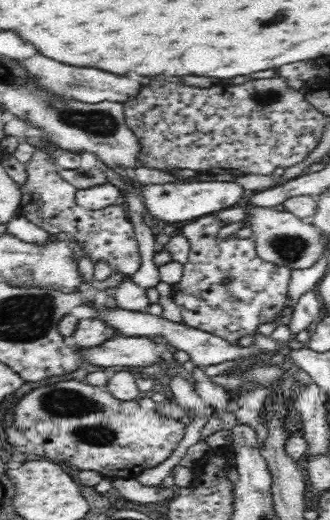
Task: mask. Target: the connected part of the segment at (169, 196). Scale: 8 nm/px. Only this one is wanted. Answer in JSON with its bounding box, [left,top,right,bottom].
[143,181,245,222]

